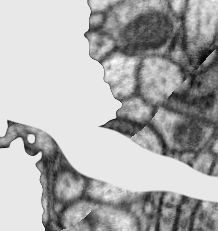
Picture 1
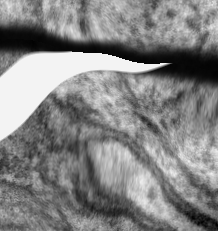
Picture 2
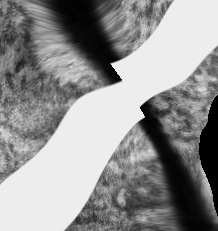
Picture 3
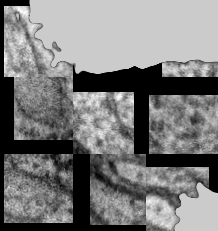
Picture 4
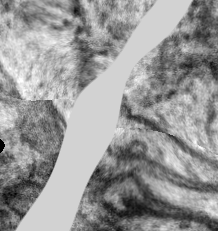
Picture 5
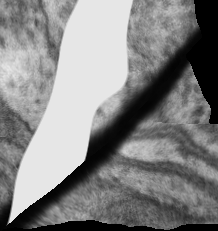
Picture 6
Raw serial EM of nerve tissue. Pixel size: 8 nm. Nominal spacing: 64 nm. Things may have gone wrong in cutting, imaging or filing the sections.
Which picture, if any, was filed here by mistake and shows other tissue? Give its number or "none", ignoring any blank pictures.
1

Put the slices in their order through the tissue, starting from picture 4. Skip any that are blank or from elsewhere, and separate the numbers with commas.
4, 2, 5, 6, 3

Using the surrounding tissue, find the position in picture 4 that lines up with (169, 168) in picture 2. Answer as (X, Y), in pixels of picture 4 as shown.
(175, 181)

